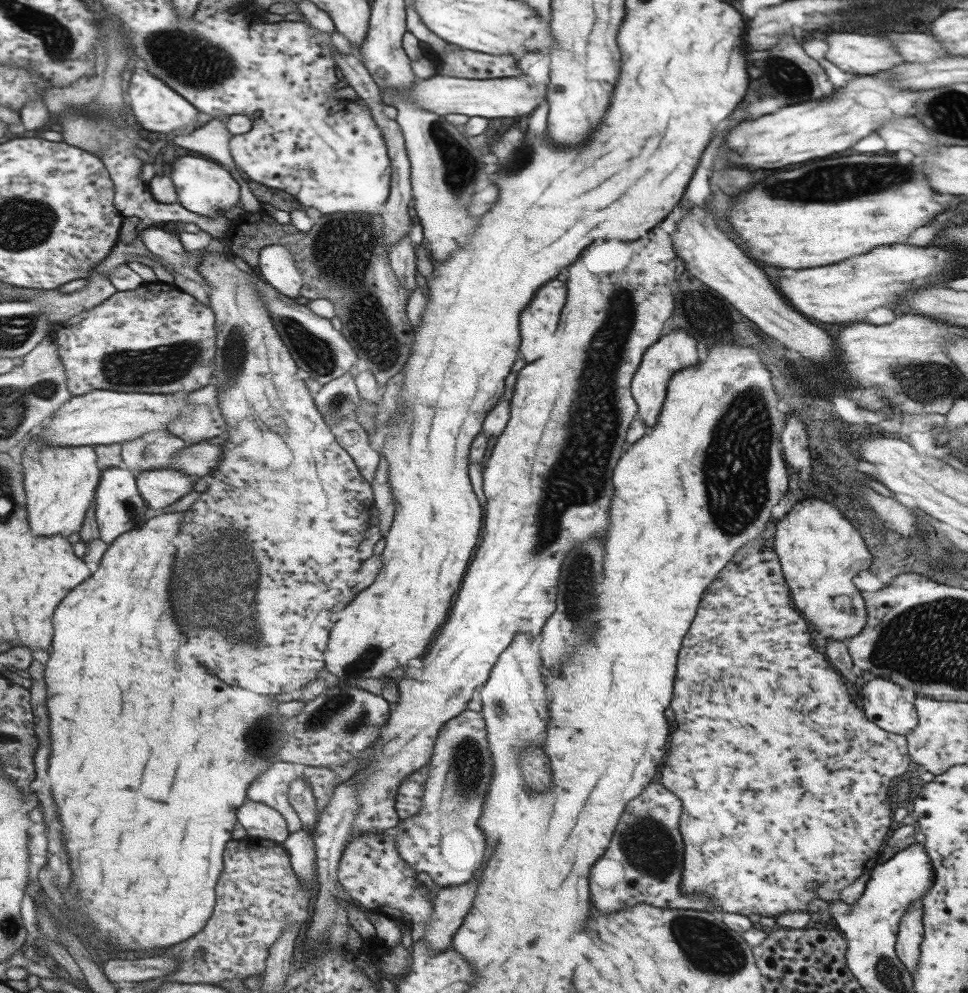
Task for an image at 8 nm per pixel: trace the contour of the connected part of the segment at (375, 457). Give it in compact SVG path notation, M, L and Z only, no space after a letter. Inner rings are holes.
M348 418L342 419L333 431L337 433L340 444L346 448L346 452L360 468L360 474L366 480L372 480L376 475L376 466L380 462L380 453L372 448L368 433L364 429L359 429L358 424Z

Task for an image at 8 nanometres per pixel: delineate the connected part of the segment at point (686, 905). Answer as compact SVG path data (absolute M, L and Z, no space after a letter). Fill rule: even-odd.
M654 782L650 784L650 788L646 788L642 796L638 796L638 800L630 800L630 808L625 809L626 816L622 816L622 824L617 824L618 832L614 832L614 840L610 839L610 852L606 852L606 856L601 856L594 863L594 876L590 876L590 892L594 892L594 906L600 912L612 912L616 908L646 903L658 908L698 910L715 914L716 905L710 895L684 893L681 889L685 844L679 829L682 804L676 794Z

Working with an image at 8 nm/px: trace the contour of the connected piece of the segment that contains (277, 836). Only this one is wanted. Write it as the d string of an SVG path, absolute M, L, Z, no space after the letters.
M251 799L246 801L246 805L240 807L239 822L249 836L275 840L283 844L292 833L289 823L278 809Z

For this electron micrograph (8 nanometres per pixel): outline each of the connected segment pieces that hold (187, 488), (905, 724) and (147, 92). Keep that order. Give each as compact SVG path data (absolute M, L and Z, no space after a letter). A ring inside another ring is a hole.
M160 468L140 473L138 484L150 507L165 509L176 504L187 493L194 492L194 485L199 478L174 468Z
M876 678L862 688L865 712L869 721L874 721L888 732L906 736L918 726L914 704L904 698L898 684L888 679Z
M142 64L138 66L138 72L134 74L127 84L129 112L136 114L139 123L144 126L145 131L172 132L178 130L183 133L194 132L200 126L197 124L200 116L200 108L196 108L190 100L176 89L170 87L166 81L154 75L150 70L142 70Z

